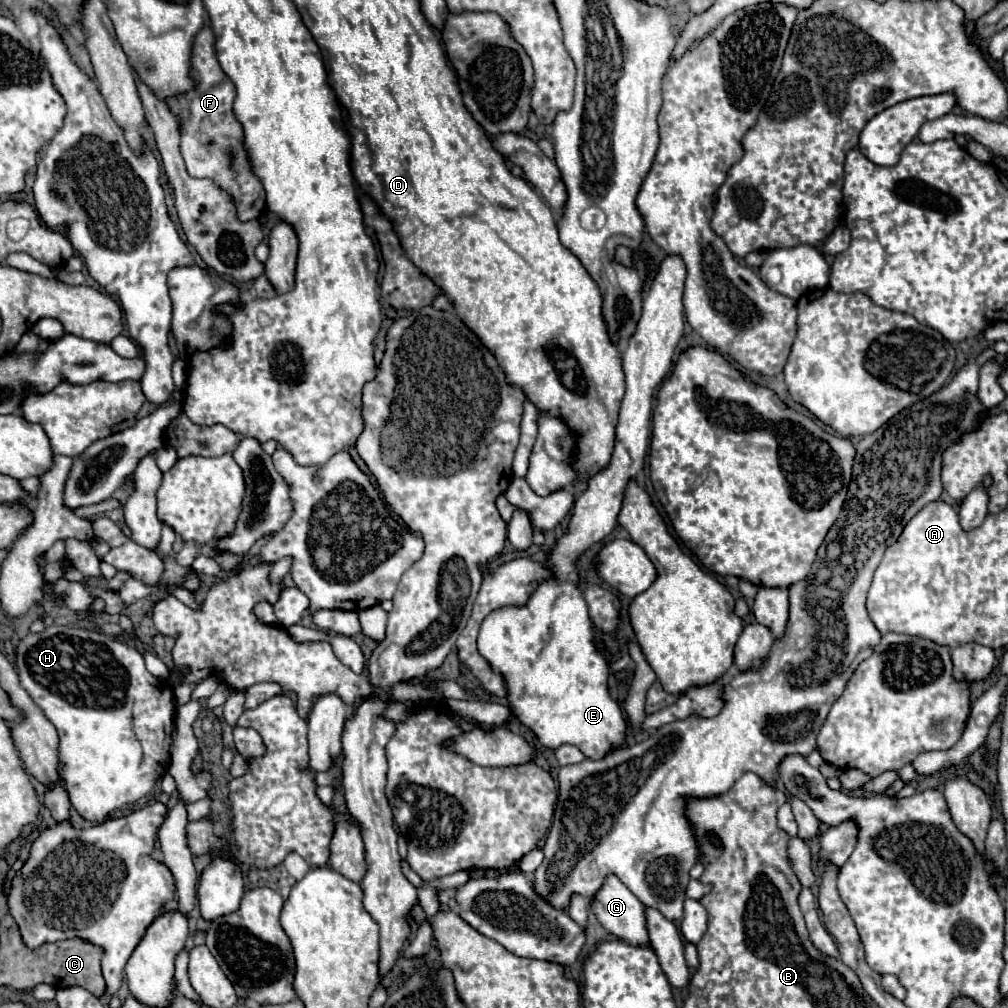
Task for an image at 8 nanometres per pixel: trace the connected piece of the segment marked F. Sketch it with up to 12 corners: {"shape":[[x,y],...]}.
{"shape":[[206,23],[192,43],[194,89],[168,97],[192,177],[212,177],[240,221],[266,211],[250,171],[236,89]]}

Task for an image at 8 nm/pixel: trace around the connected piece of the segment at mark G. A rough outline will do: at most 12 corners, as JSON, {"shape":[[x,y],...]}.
{"shape":[[608,875],[590,909],[630,945],[648,945],[644,905]]}

